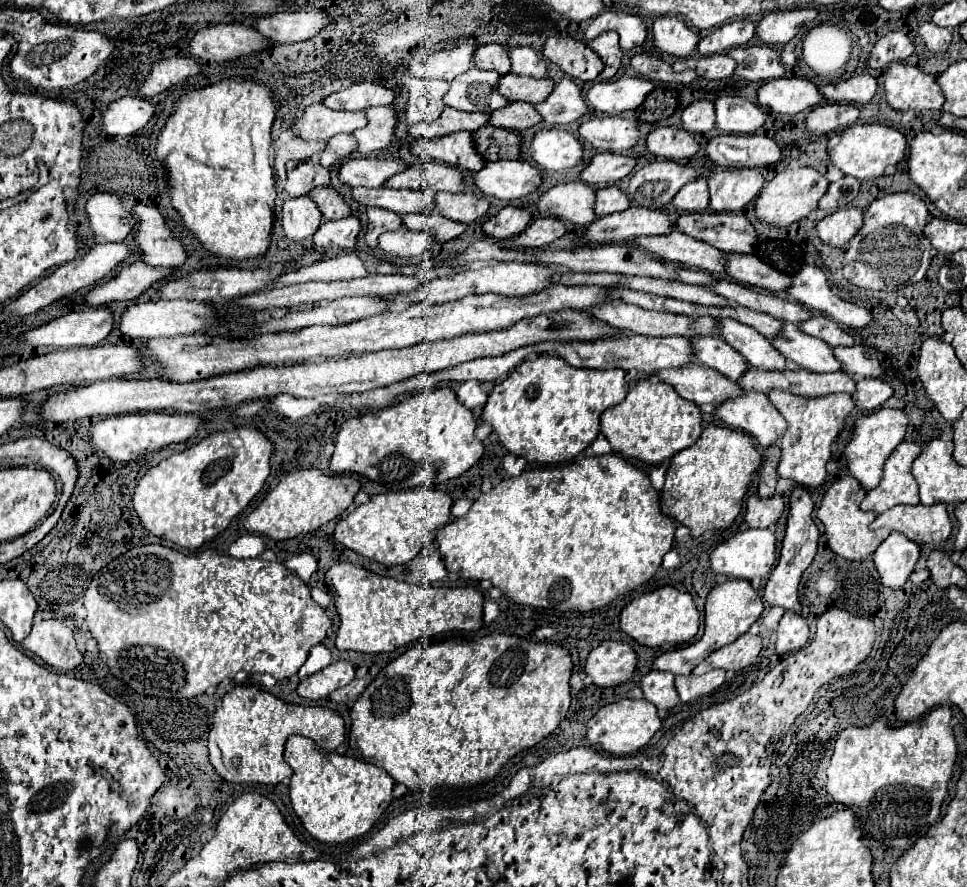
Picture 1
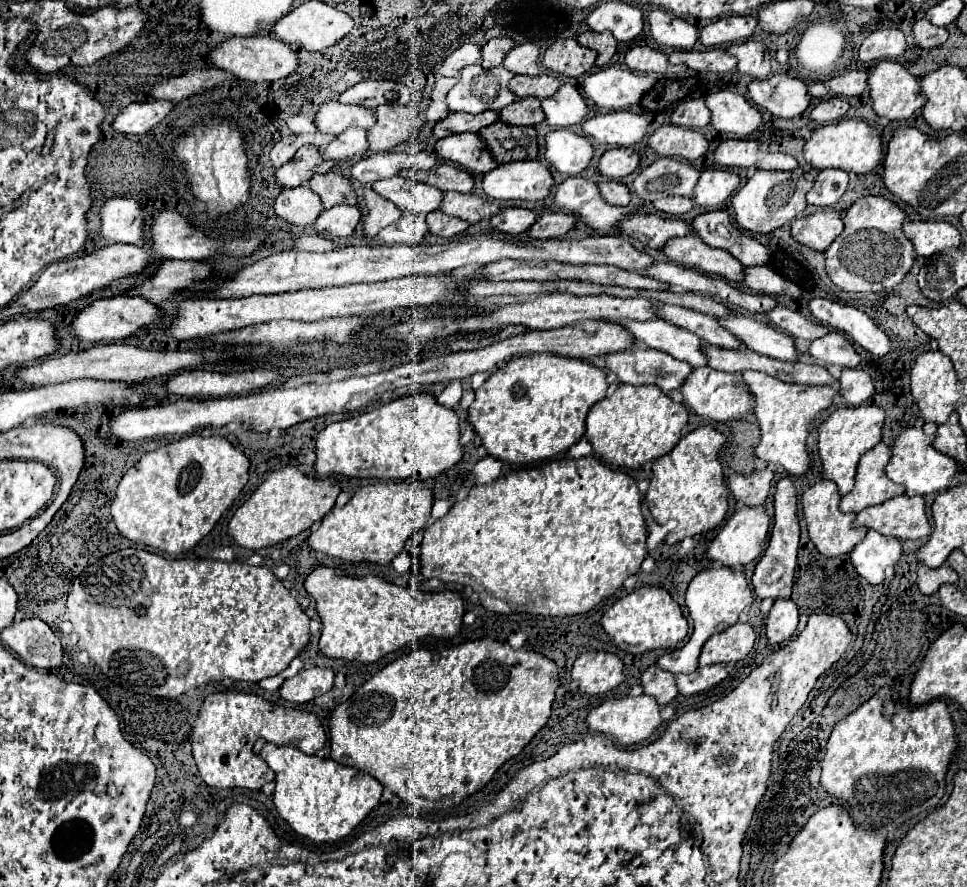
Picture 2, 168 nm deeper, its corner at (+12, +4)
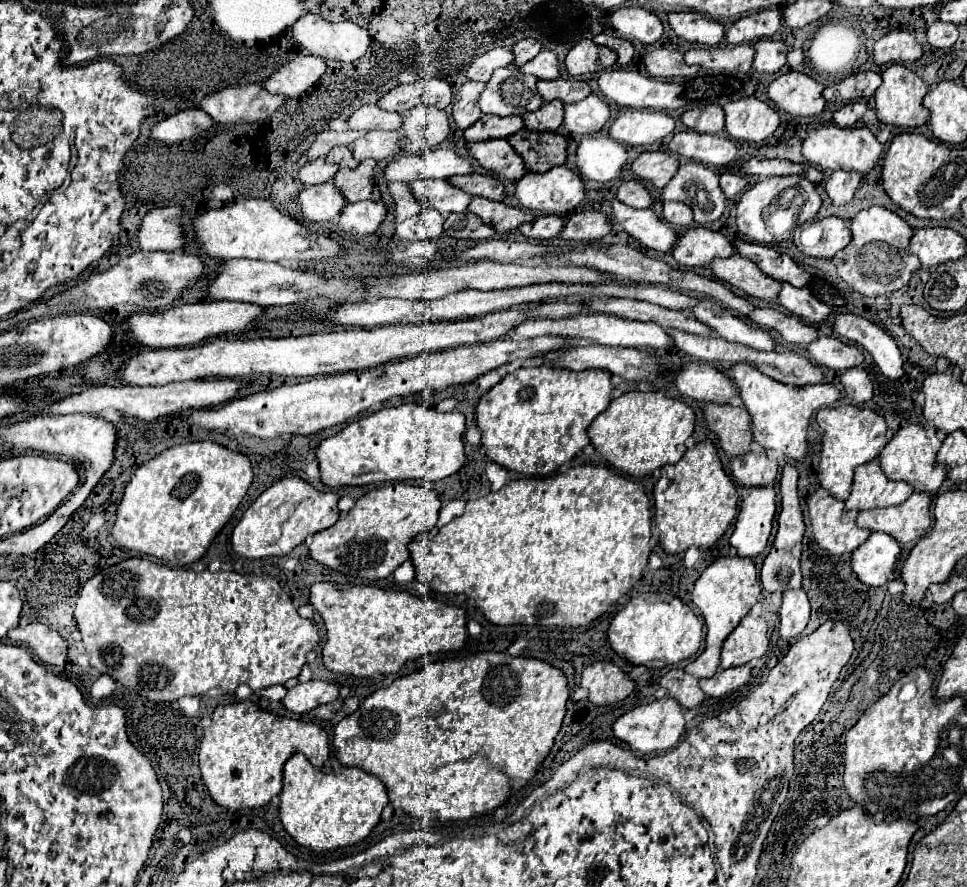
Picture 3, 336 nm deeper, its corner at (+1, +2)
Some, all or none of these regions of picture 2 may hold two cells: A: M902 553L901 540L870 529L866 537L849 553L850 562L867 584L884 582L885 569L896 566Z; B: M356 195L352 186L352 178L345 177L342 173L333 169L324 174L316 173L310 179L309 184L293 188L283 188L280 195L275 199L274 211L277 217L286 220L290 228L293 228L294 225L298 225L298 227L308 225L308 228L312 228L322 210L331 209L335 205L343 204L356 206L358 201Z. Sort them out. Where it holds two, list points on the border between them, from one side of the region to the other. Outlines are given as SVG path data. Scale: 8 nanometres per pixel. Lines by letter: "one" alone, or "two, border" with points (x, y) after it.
A: one
B: two, border (309, 184), (319, 196), (323, 209)

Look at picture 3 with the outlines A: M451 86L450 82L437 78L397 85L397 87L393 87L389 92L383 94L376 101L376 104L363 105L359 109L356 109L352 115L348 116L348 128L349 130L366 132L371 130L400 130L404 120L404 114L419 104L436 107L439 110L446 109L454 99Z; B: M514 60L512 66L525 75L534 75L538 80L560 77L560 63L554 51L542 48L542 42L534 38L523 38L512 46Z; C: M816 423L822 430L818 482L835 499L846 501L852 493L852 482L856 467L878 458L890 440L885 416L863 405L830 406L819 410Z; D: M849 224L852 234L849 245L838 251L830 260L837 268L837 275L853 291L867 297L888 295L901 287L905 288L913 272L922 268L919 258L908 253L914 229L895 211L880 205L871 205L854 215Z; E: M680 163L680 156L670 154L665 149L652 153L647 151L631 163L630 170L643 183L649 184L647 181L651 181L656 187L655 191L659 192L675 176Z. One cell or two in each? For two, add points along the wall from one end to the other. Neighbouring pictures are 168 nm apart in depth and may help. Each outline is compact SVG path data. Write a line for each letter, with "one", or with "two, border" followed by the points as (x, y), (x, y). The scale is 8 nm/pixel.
A: two, border (375, 104), (384, 110), (403, 114)
B: two, border (542, 48), (537, 54), (517, 67)
C: one
D: one
E: one

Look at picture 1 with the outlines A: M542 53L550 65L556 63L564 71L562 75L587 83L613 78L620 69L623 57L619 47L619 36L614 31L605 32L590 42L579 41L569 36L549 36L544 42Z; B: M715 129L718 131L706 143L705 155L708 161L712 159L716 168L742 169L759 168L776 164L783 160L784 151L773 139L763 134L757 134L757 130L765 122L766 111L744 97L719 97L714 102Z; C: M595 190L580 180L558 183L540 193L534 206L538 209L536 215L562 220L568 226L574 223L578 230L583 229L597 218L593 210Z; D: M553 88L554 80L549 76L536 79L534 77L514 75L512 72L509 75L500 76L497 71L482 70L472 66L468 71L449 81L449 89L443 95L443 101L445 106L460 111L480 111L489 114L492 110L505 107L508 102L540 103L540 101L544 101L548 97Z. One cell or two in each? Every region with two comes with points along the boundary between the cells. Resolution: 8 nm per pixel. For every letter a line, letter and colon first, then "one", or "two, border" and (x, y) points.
A: two, border (587, 42), (603, 63), (602, 69), (597, 75), (597, 80)
B: two, border (717, 133), (736, 134), (755, 133)
C: one
D: two, border (500, 76), (496, 80), (495, 89), (508, 101)

